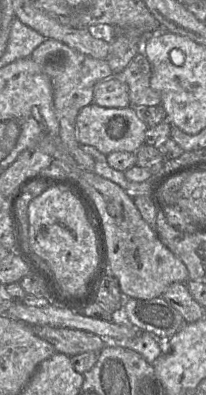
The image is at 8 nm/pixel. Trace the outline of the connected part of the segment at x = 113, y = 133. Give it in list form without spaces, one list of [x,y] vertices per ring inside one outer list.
[[[91,103],[83,107],[76,117],[76,136],[80,144],[95,147],[104,155],[115,151],[133,152],[145,143],[148,126],[137,115],[132,106],[108,108]]]

